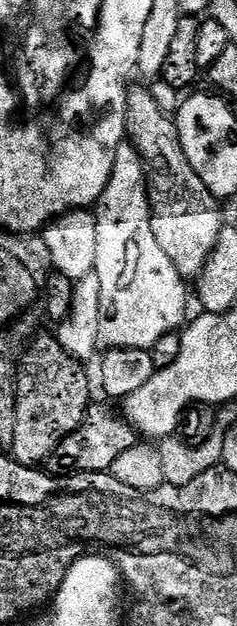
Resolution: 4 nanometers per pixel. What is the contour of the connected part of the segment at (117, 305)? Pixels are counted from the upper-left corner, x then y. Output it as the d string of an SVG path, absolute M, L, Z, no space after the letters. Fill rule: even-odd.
M124 144L115 149L109 184L99 197L93 213L97 224L94 273L101 280L99 345L107 350L150 350L157 340L161 340L161 336L178 331L184 325L187 290L183 287L186 286L185 279L179 275L177 268L173 268L173 260L161 252L153 237L147 175L134 146Z

